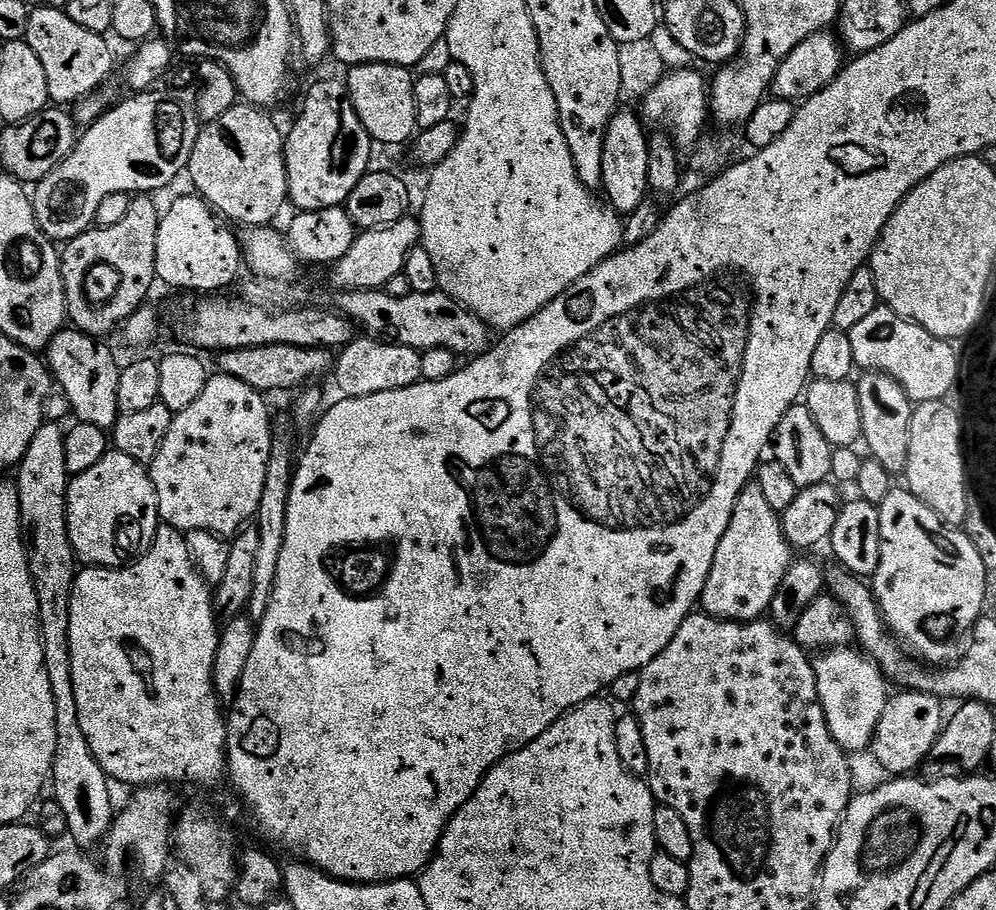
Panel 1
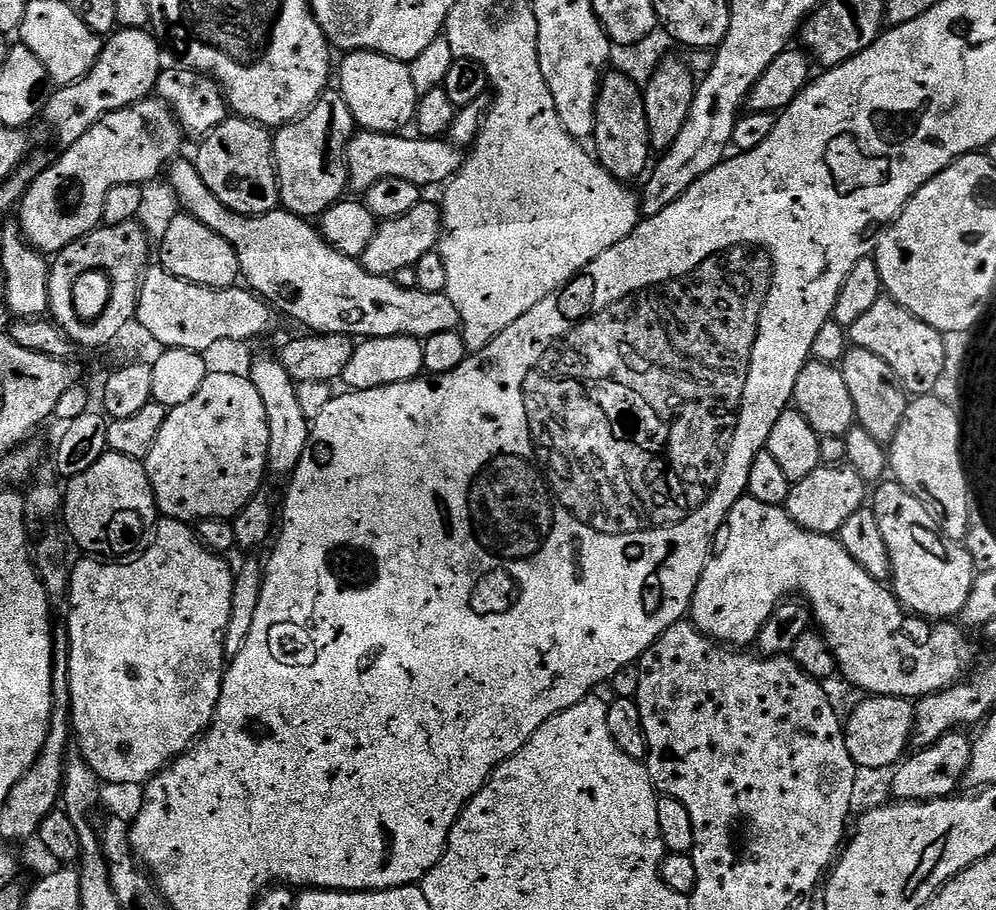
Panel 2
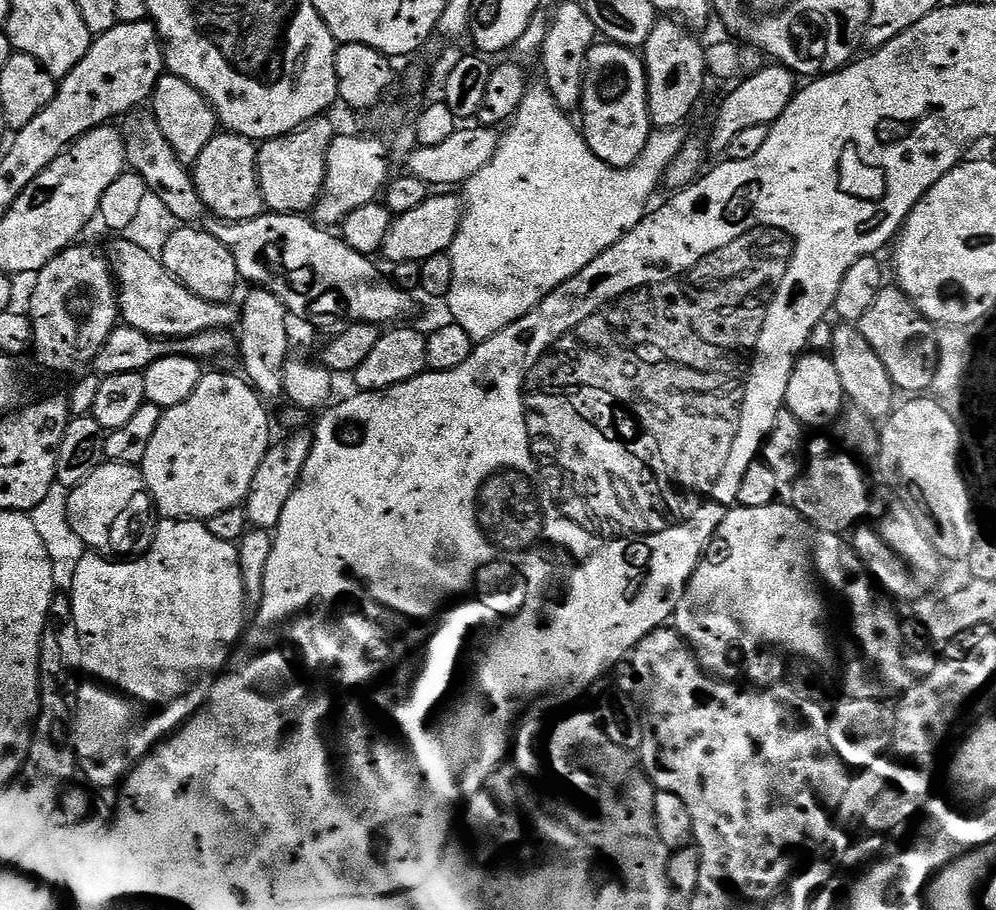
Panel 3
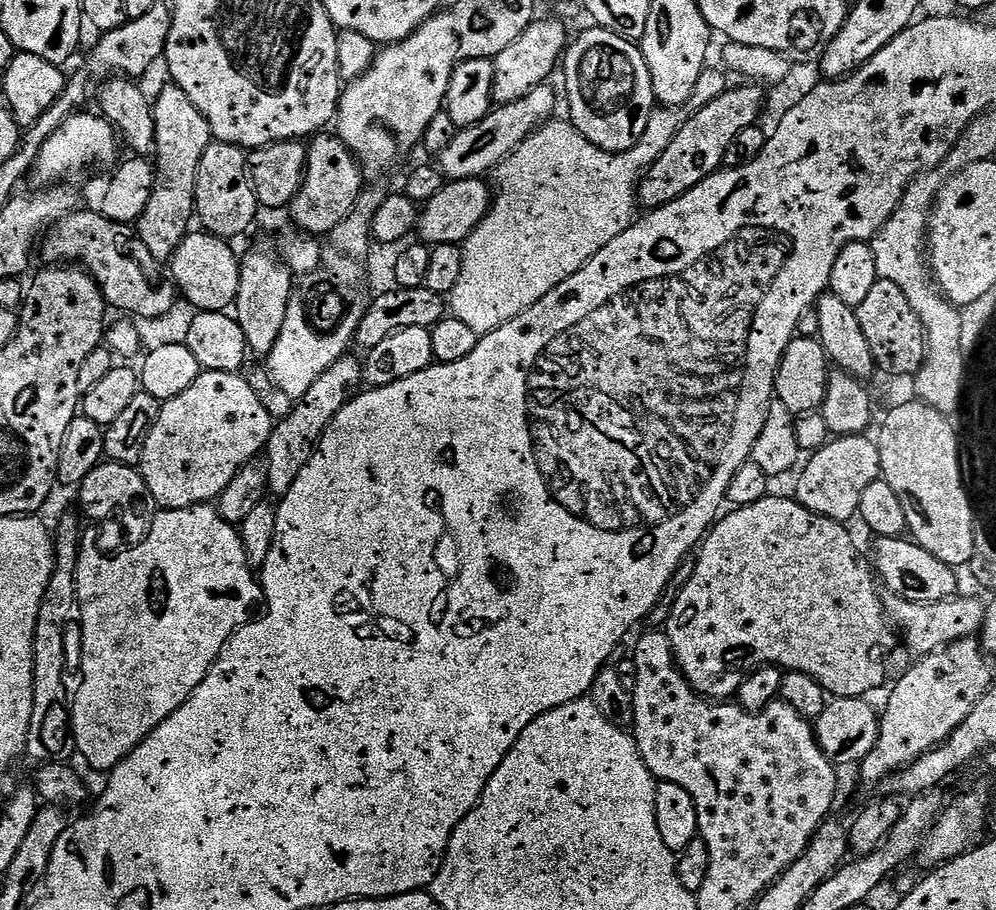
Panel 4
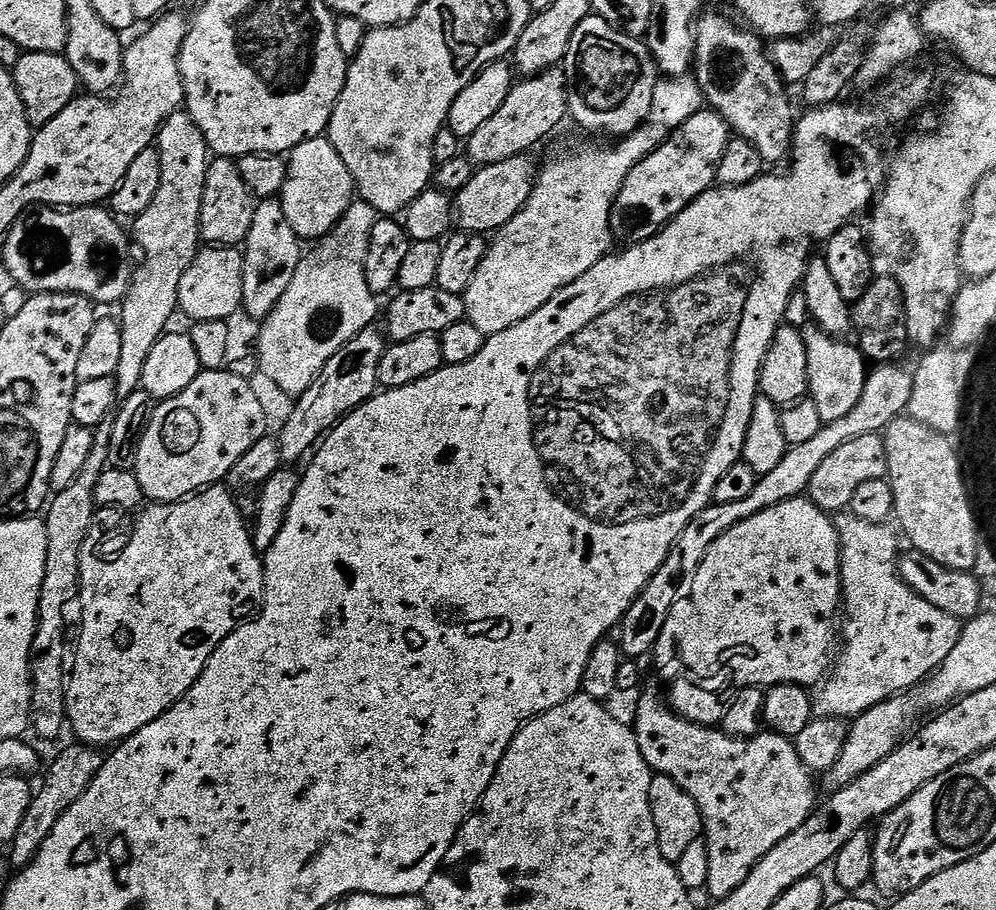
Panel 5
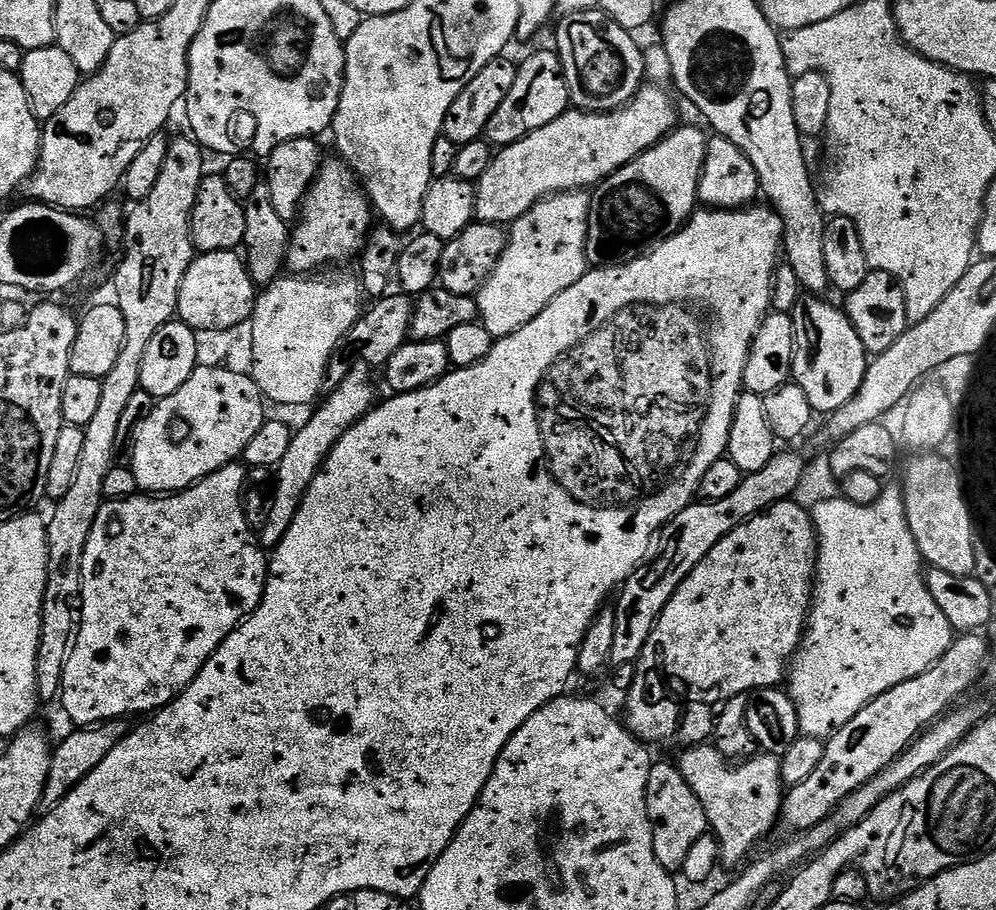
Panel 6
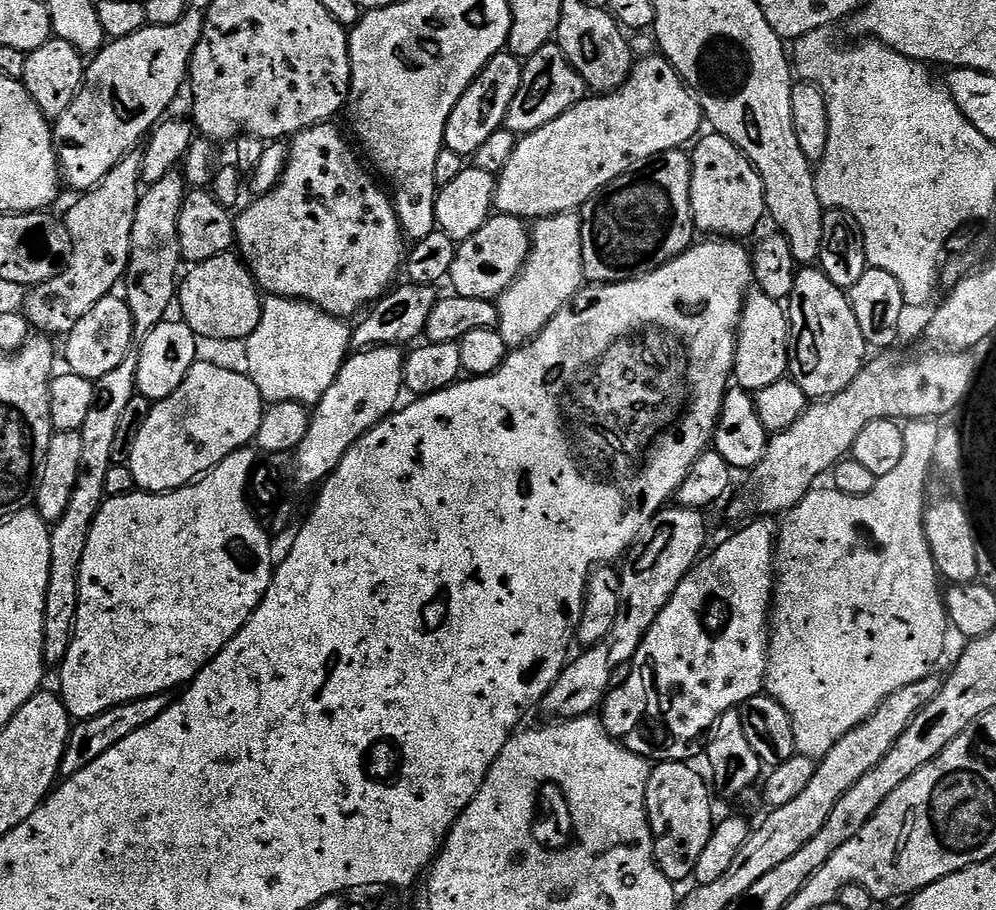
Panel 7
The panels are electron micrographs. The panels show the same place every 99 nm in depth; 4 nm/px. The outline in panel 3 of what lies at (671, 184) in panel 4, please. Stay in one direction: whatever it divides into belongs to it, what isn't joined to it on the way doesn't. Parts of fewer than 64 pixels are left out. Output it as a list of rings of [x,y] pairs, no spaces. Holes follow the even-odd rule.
[[[776,62],[771,66],[773,68],[764,66],[759,72],[745,75],[737,83],[741,84],[721,102],[720,109],[717,110],[716,117],[712,120],[712,137],[706,140],[707,147],[711,151],[713,148],[720,154],[727,153],[730,138],[734,138],[734,134],[746,130],[746,126],[762,126],[763,124],[771,126],[786,110],[786,106],[798,91],[797,77],[791,69],[780,63]]]

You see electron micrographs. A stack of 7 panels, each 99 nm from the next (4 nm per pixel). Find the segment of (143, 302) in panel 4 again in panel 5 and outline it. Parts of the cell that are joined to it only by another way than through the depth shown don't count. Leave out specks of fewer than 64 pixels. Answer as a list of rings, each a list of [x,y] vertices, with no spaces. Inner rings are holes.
[[[100,206],[67,210],[37,207],[19,216],[3,237],[4,268],[12,275],[11,283],[29,294],[73,292],[87,296],[96,306],[119,305],[132,284],[134,271],[133,265],[128,265],[130,240],[120,224],[111,211]]]

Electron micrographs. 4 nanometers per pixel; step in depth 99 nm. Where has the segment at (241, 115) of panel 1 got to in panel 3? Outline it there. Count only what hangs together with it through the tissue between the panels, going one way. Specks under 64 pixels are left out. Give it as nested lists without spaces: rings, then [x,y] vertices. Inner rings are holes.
[[[218,134],[202,150],[194,165],[196,189],[209,213],[222,220],[253,220],[265,211],[258,182],[256,154],[258,148],[245,136]]]

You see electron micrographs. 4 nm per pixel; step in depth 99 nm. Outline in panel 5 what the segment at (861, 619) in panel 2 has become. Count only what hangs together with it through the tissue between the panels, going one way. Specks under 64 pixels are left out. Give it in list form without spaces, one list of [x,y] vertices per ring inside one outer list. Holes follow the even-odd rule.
[[[796,496],[793,500],[778,502],[778,506],[770,506],[754,518],[746,518],[746,522],[738,522],[702,558],[696,567],[692,583],[670,610],[670,618],[666,618],[666,626],[662,626],[662,634],[654,649],[656,668],[660,671],[660,680],[668,687],[667,703],[680,716],[693,720],[696,724],[716,726],[723,721],[725,701],[741,688],[763,688],[765,690],[774,684],[799,684],[801,686],[819,685],[831,673],[834,661],[838,655],[838,613],[842,608],[842,593],[840,591],[840,531],[836,529],[833,517],[824,512],[817,504],[804,496]]]

